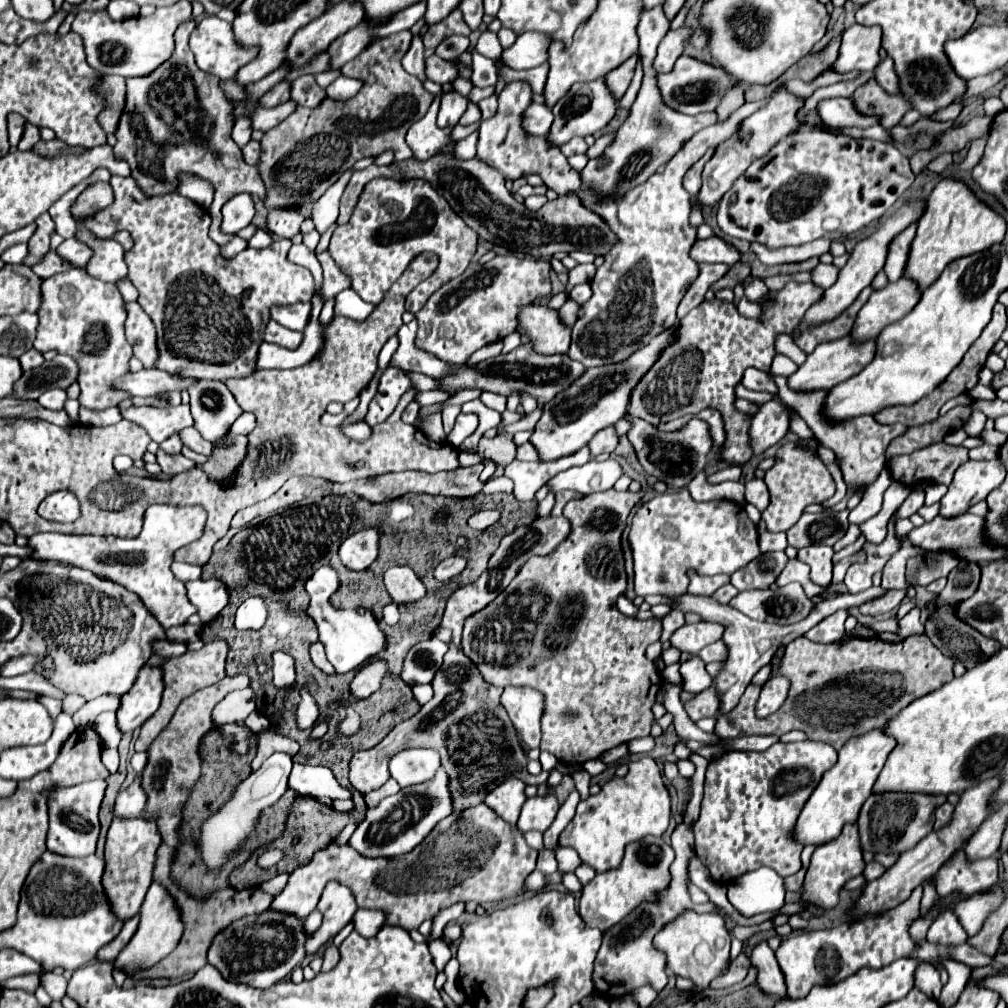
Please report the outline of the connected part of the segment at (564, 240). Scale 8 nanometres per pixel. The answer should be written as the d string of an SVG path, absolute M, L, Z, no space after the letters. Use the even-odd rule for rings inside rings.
M438 154L434 160L406 160L406 162L394 162L390 166L368 166L362 172L356 172L340 202L340 216L338 224L346 224L356 208L358 196L362 194L362 188L372 178L392 178L392 180L410 180L410 178L422 178L432 184L432 188L444 196L454 208L454 212L478 234L478 238L492 242L496 246L504 246L510 252L522 252L534 258L550 258L556 252L592 252L596 256L602 256L612 248L616 242L616 236L608 230L604 220L596 216L592 210L584 208L574 196L558 196L554 202L546 202L540 210L532 212L524 204L516 202L514 196L504 186L504 176L500 172L494 172L488 164L482 164L482 160L454 160L450 154Z

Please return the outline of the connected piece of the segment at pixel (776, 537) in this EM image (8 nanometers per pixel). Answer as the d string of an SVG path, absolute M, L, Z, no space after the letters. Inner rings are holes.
M762 532L760 534L760 546L762 552L772 552L772 550L786 550L786 534L784 532Z

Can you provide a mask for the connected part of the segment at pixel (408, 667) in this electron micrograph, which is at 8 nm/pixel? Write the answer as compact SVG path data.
M432 636L426 642L414 644L404 658L402 680L408 686L430 684L434 674L442 666L442 658L444 658L446 650L448 650L448 644L440 642L436 636Z

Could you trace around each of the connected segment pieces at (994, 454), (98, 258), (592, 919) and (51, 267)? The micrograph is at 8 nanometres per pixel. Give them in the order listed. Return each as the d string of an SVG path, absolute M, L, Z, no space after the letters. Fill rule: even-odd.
M982 444L982 446L972 448L968 452L968 456L970 456L970 460L994 460L994 458L998 458L998 448Z
M78 224L76 238L86 242L94 250L94 256L86 266L88 268L86 272L90 276L94 276L98 280L104 280L104 282L112 282L112 284L116 284L118 280L124 280L128 276L126 262L124 262L124 248L118 242L102 240L102 238L98 240L82 224Z
M646 836L642 840L636 840L634 844L628 844L620 868L596 874L594 880L582 888L580 910L586 926L606 932L610 926L616 926L622 918L636 910L642 902L658 902L660 892L664 892L672 880L668 870L672 860L674 850L662 838Z
M40 262L40 264L36 264L34 266L34 272L42 278L42 280L46 280L46 278L50 278L50 276L54 276L54 274L58 274L58 272L66 272L66 270L70 270L70 268L76 268L76 266L72 266L72 264L56 264L56 262Z

